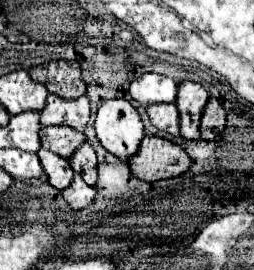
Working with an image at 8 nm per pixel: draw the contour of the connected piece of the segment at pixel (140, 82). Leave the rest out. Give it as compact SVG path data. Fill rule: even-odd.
M145 73L135 79L129 87L129 93L135 101L151 105L151 103L173 103L177 97L177 83L171 77L159 73Z

